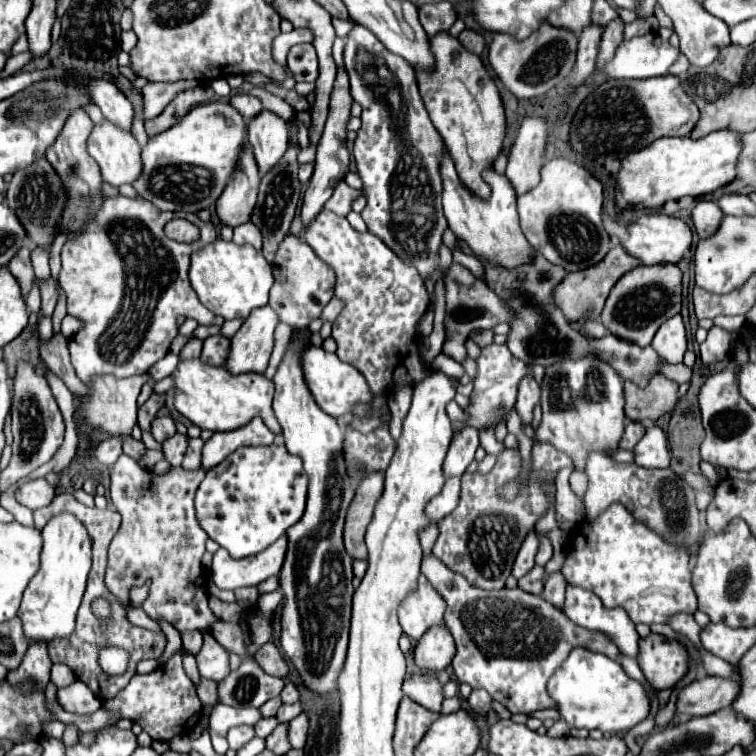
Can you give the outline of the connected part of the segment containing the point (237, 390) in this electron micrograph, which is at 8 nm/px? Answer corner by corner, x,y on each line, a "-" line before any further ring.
186,360
180,362
176,372
176,396
174,404
180,414
184,414
192,424
200,426
202,430
212,432
224,432
224,430
236,430
252,418
262,418
264,424
276,434
282,434
282,428
272,412
272,396
274,386
264,374
238,374
232,376
224,366
202,366
202,362

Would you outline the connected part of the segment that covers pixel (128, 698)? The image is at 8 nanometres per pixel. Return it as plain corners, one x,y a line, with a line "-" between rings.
176,652
166,664
158,666
150,674
136,674
130,684
120,690
114,698
102,700
102,708
118,714
120,720
132,720
150,734
154,742
170,742
178,734
190,734
200,720
200,700
192,680
182,668
182,654

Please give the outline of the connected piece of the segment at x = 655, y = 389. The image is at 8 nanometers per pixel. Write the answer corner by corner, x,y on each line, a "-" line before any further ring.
666,376
652,378
646,388
638,388
634,382
624,382
624,400
624,412
630,420
654,422
676,406
678,384

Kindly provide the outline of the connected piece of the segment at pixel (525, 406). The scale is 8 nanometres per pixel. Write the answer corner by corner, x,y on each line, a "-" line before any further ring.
528,366
528,374
520,380
518,400
516,400
516,408
518,408
518,414
522,416
522,422
524,424
530,424
532,422
532,408
538,402
540,402
540,386
536,384
536,380
532,376
532,370

